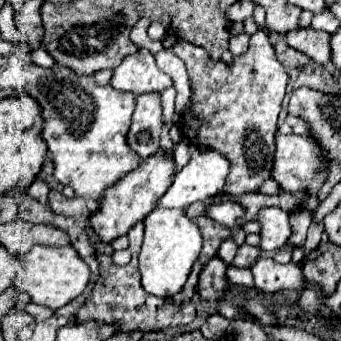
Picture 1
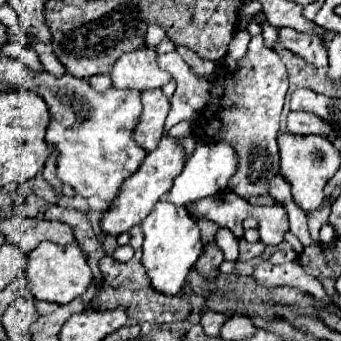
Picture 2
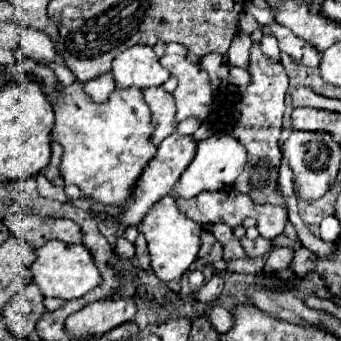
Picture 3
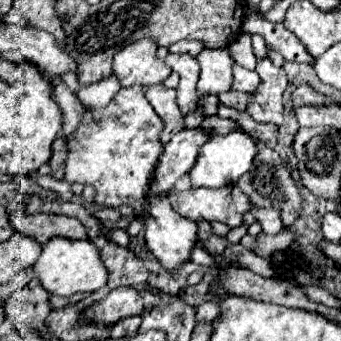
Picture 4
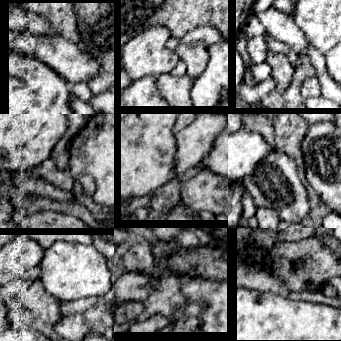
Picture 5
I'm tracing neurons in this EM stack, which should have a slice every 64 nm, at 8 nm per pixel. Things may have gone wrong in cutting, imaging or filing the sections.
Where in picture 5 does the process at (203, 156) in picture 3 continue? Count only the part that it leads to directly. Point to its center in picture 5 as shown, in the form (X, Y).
(228, 159)

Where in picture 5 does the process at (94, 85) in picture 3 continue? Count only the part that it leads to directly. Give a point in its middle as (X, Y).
(106, 104)

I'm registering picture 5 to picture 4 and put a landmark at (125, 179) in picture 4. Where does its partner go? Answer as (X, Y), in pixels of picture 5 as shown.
(132, 171)

